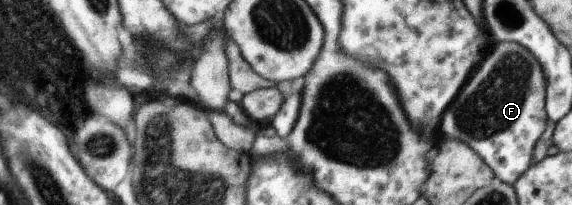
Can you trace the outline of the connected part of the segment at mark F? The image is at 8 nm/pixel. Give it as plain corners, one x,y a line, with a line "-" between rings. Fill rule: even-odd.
495,42
485,62
479,62
475,74
462,88
463,94
451,102
451,110
439,122
441,132
447,138
465,142
482,156
494,178
513,185
534,164
534,149
549,122
545,110
545,73
523,46

